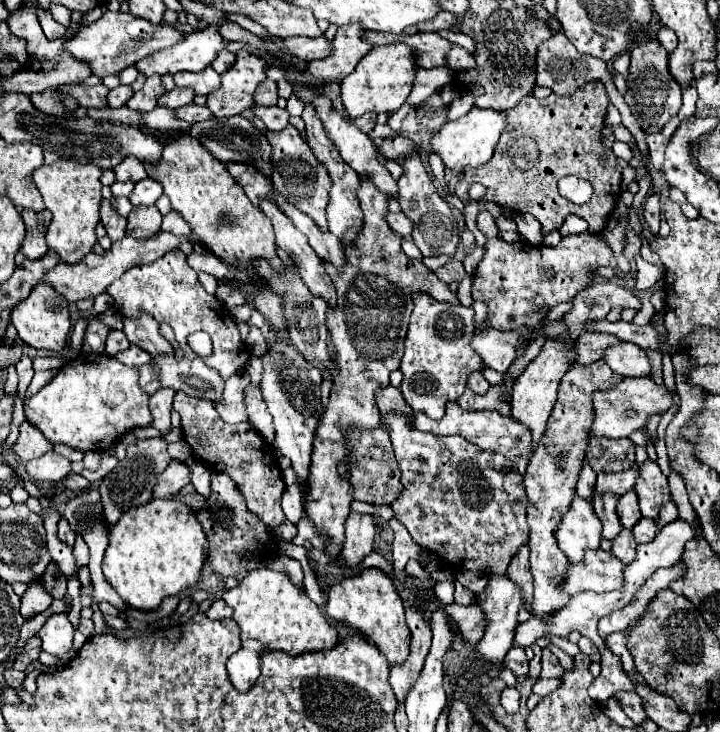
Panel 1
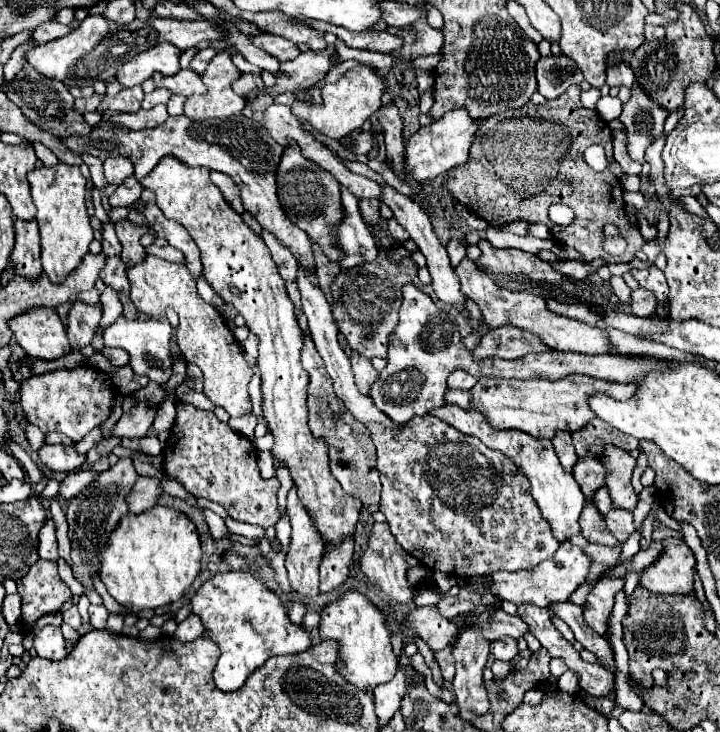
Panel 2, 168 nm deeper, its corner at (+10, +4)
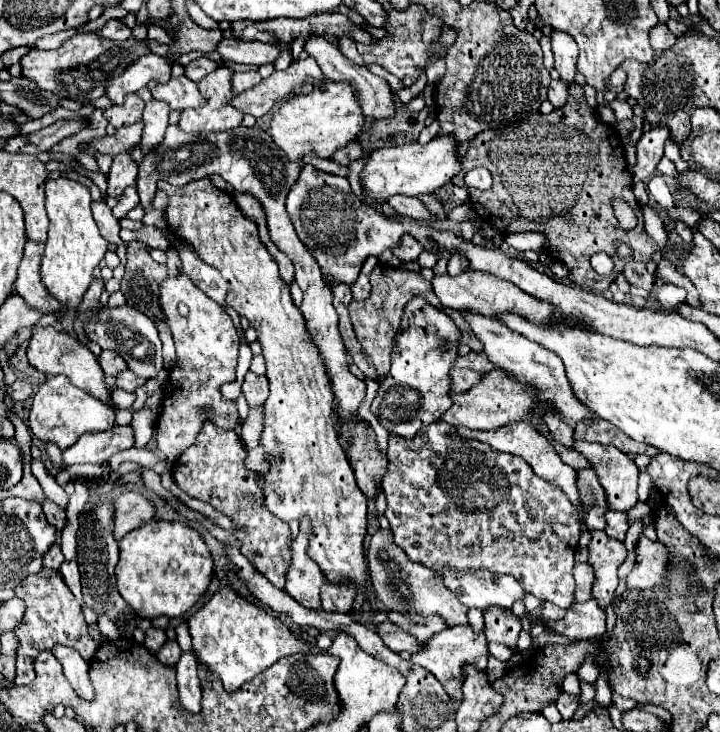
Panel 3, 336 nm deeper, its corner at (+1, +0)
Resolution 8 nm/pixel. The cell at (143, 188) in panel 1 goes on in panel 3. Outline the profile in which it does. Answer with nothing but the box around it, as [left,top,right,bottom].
[112,187,140,219]

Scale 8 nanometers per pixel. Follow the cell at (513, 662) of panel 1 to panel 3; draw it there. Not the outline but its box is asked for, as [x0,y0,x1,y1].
[484,607,520,647]

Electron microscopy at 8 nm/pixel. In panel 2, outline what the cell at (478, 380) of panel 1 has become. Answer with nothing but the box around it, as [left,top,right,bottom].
[449,369,477,391]

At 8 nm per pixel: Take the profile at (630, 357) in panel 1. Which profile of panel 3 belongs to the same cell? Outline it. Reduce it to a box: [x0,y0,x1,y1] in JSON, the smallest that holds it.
[432,269,562,323]

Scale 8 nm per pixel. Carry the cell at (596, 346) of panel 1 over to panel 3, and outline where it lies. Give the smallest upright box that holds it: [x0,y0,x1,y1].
[454,353,494,375]

